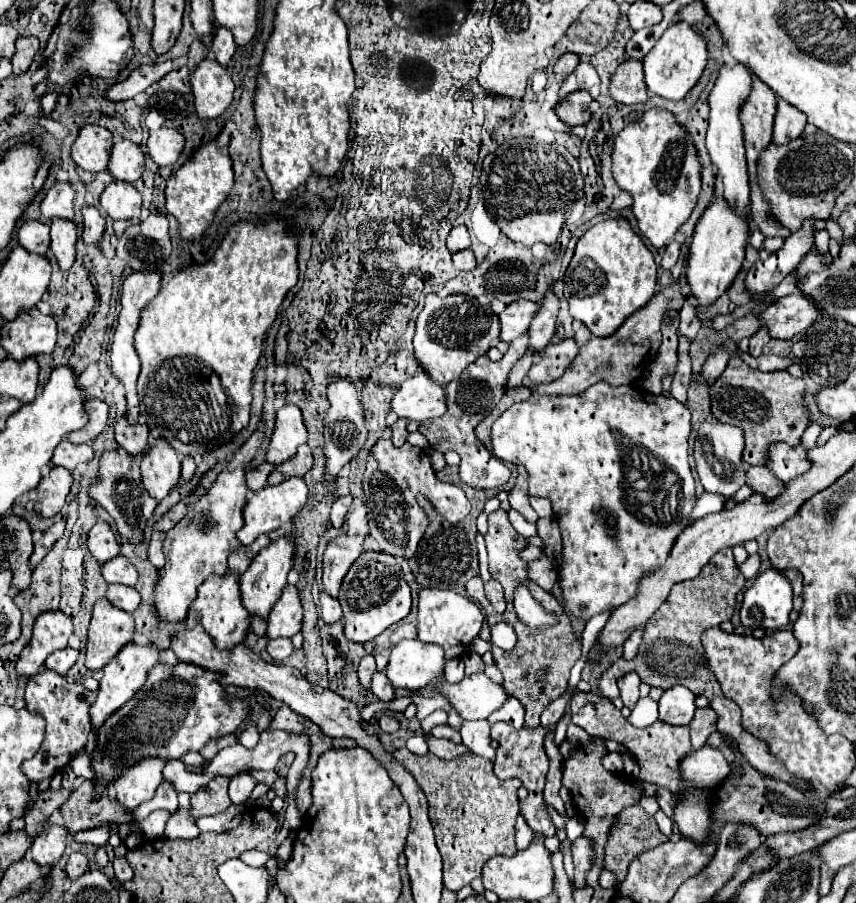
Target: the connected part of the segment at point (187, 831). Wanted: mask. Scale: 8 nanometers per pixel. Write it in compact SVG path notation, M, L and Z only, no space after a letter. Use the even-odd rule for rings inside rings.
M186 792L178 794L178 812L168 820L164 836L166 838L196 838L198 826L190 816L190 796Z

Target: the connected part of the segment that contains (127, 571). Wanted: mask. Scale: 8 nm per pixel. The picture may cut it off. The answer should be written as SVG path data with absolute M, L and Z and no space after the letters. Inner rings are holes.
M118 556L118 558L110 560L110 562L106 562L106 566L102 566L102 576L104 576L104 580L108 584L136 586L136 580L138 580L136 568L124 556Z

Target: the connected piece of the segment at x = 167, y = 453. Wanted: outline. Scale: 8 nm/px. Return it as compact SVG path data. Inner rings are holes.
M156 436L150 442L150 448L142 454L142 484L158 502L168 496L180 480L180 462L182 456L170 446L168 440L160 436Z

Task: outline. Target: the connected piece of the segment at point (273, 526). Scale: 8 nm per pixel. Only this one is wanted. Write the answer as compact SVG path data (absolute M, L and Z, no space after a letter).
M286 478L286 482L280 482L276 486L264 486L262 490L248 496L248 502L244 506L244 526L238 532L238 538L244 546L250 546L260 534L268 534L272 530L278 530L280 526L288 524L294 514L308 502L308 488L302 478Z

